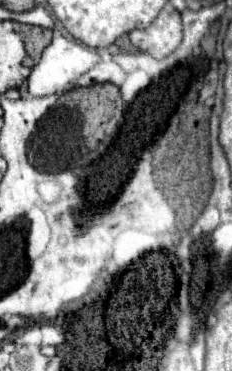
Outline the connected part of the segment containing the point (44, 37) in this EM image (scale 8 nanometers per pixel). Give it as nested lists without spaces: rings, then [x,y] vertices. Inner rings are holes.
[[[19,24],[19,32],[21,32],[21,38],[25,42],[25,50],[27,50],[25,66],[33,68],[39,62],[41,52],[51,44],[51,34],[53,32],[47,30],[47,28],[27,26],[27,24]]]

